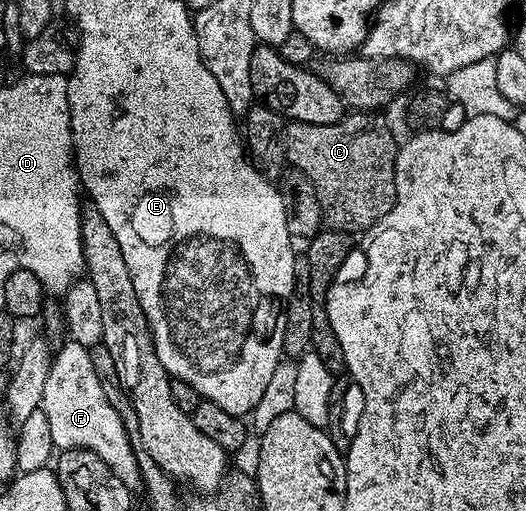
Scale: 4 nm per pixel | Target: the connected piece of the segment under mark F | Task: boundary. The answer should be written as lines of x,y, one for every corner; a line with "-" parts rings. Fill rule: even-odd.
72,339
65,341
62,349
53,353
48,378
44,382
44,398
41,412
48,418
48,430
52,434
55,449
83,448
92,450
124,482
131,490
142,487
142,471
138,465
139,455
134,454
130,438
126,434
127,421
116,410
112,410
112,402
108,402
108,394
104,394
104,386
100,378
96,378
96,370
92,366
89,348
80,346
80,342

